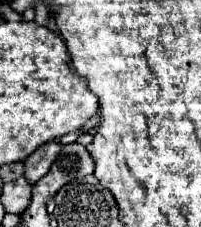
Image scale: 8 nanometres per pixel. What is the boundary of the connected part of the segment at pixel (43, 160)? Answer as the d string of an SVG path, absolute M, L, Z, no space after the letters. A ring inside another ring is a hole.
M49 142L45 146L39 146L29 158L25 158L25 178L29 178L31 184L35 184L41 176L45 176L53 164L53 160L57 158L57 154L61 152L63 144L61 142Z

